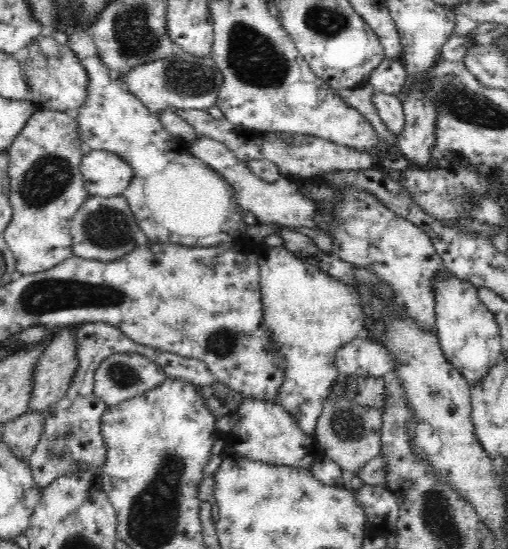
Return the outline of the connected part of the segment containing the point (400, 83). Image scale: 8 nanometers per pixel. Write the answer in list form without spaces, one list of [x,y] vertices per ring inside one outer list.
[[[386,57],[380,64],[371,73],[370,85],[377,92],[401,96],[408,76],[403,61],[401,58]]]

